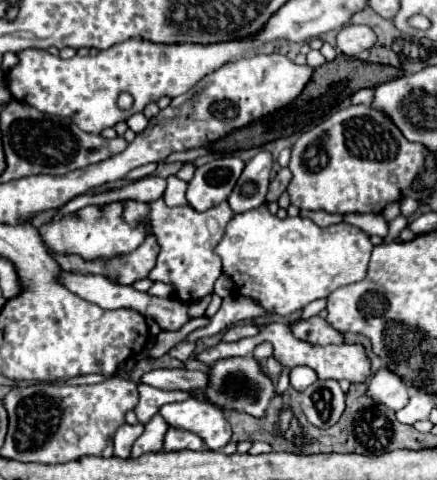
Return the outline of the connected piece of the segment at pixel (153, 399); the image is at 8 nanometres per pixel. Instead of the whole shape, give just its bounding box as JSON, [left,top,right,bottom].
[135,383,191,423]

